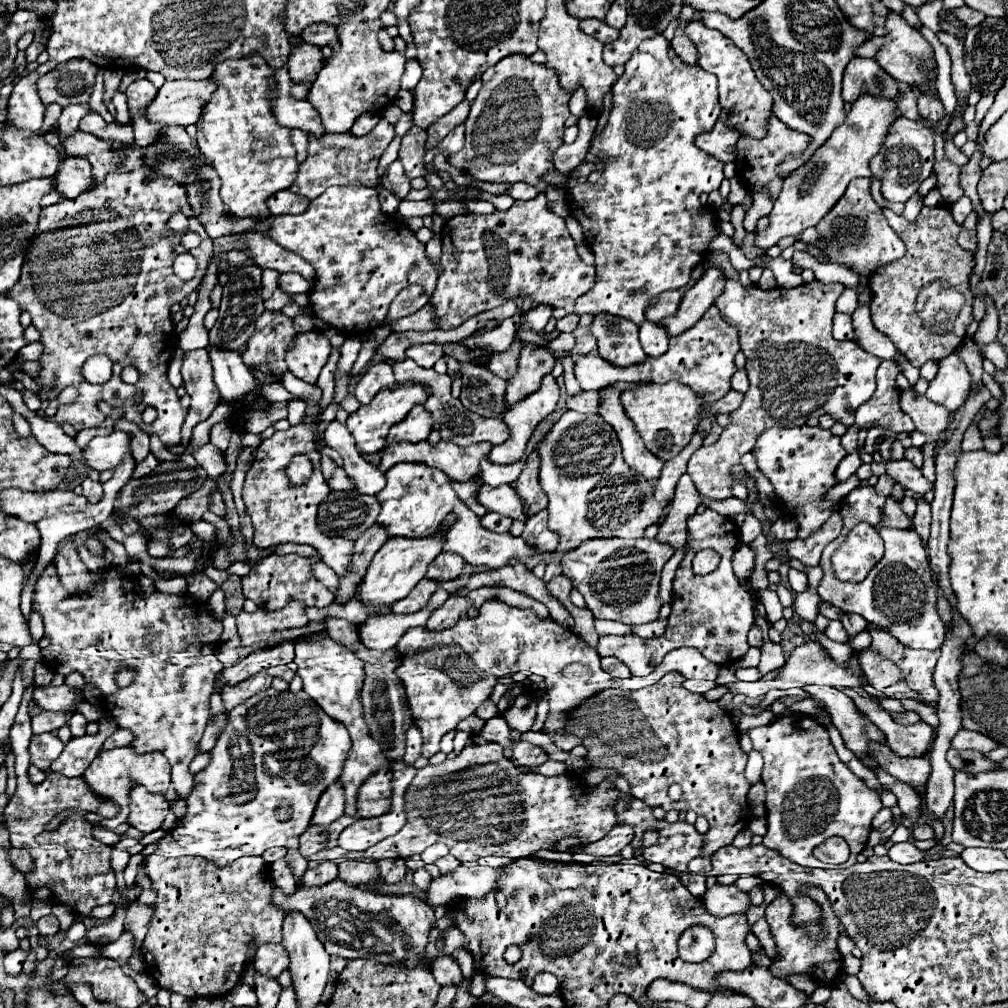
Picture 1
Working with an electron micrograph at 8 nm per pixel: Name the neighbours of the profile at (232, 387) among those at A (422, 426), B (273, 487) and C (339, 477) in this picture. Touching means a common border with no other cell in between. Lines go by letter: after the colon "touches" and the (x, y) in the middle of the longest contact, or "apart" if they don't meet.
A: apart
B: apart
C: apart

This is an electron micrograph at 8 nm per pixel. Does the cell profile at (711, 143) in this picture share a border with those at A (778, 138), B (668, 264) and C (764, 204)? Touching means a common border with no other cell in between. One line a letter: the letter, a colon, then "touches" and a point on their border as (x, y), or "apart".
A: touches (736, 148)
B: touches (705, 131)
C: apart

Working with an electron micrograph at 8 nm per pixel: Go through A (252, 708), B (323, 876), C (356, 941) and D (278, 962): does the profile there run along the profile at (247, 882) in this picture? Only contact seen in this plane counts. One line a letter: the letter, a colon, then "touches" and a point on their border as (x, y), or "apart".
A: touches (177, 857)
B: apart
C: touches (273, 903)
D: touches (269, 942)

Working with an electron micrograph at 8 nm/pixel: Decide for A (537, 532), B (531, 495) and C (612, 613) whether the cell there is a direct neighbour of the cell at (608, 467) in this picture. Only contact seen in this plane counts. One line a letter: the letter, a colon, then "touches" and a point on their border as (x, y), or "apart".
A: touches (552, 530)
B: touches (538, 474)
C: touches (593, 537)

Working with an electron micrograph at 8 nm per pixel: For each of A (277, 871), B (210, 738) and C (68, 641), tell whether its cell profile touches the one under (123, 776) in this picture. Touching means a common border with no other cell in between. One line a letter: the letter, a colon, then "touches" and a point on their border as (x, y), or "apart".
A: apart
B: apart
C: touches (163, 754)

